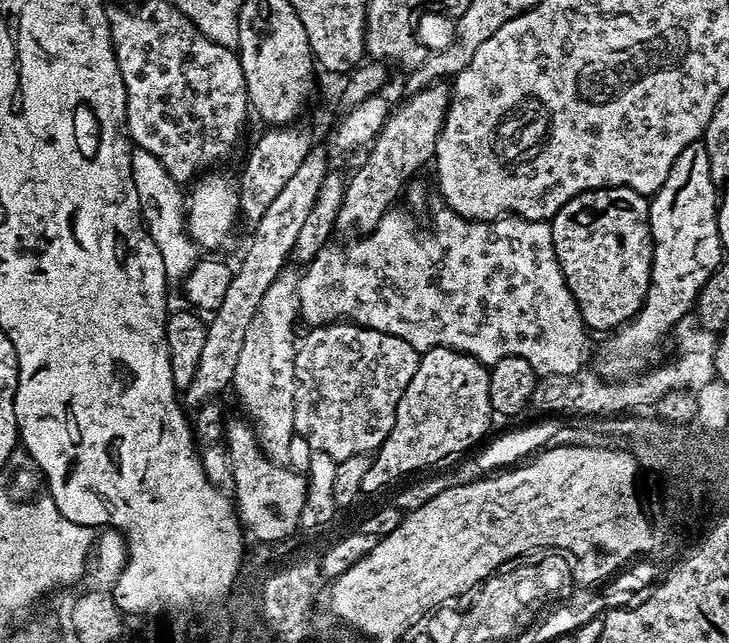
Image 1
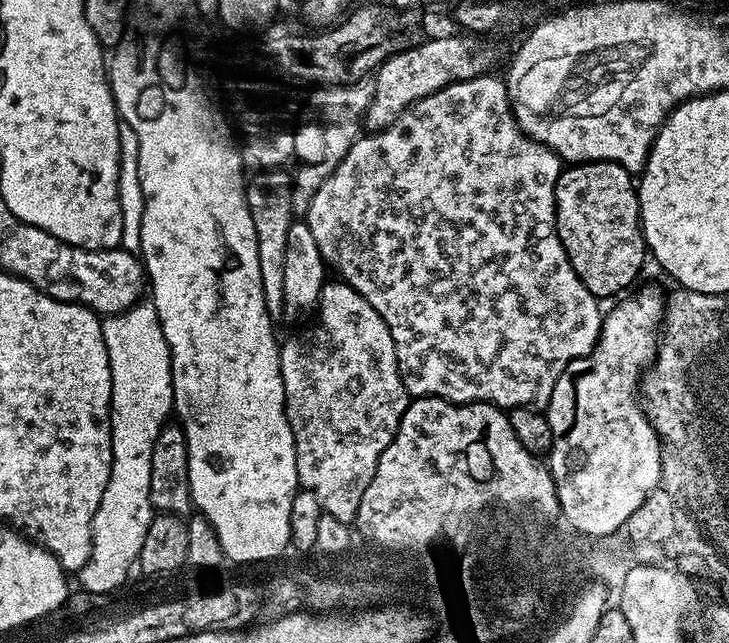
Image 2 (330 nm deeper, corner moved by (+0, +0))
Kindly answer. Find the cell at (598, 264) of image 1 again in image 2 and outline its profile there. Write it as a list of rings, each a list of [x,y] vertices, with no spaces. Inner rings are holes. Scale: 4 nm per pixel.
[[[605,160],[565,167],[556,183],[556,233],[586,290],[597,298],[619,297],[623,288],[635,282],[644,256],[646,260],[633,173]]]

